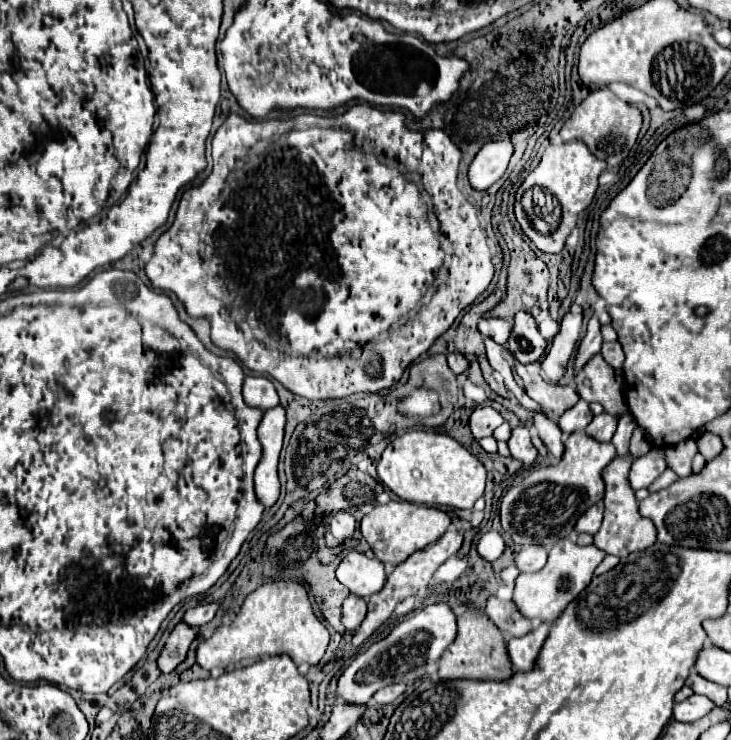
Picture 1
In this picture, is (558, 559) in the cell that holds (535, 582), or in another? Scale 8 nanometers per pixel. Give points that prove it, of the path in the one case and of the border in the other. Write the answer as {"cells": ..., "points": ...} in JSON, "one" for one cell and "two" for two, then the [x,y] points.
{"cells":"one","points":[[552,577]]}

